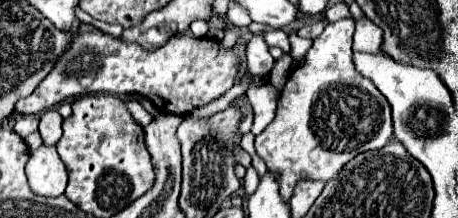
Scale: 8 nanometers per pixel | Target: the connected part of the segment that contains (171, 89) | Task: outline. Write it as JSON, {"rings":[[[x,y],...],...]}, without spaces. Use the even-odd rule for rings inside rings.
{"rings":[[[86,25],[80,27],[78,35],[74,37],[70,49],[58,59],[58,65],[52,69],[50,77],[46,77],[38,89],[26,97],[20,99],[16,103],[16,113],[18,115],[40,115],[42,111],[70,99],[70,97],[80,97],[80,95],[90,95],[90,93],[112,93],[112,95],[124,95],[124,93],[134,93],[134,95],[142,95],[146,99],[150,99],[160,113],[174,113],[174,115],[188,115],[192,109],[210,103],[212,99],[220,97],[222,93],[226,93],[232,85],[234,79],[238,75],[238,57],[234,55],[232,49],[224,49],[218,41],[214,39],[196,39],[192,35],[176,35],[172,37],[166,45],[162,45],[156,51],[144,51],[138,45],[130,45],[124,43],[108,33],[98,31],[96,27],[86,29]],[[72,61],[76,61],[76,75],[70,73],[70,65]]]}

